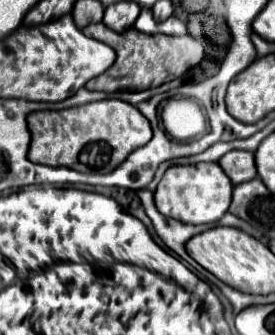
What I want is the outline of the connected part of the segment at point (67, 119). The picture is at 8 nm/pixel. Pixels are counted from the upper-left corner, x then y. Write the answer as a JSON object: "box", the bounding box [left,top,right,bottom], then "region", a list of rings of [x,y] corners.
{"box":[27,99,153,173],"region":[[[103,99],[63,111],[35,111],[27,115],[27,125],[31,131],[29,159],[33,163],[69,167],[81,173],[111,173],[131,151],[149,143],[153,135],[141,111],[121,99]]]}

